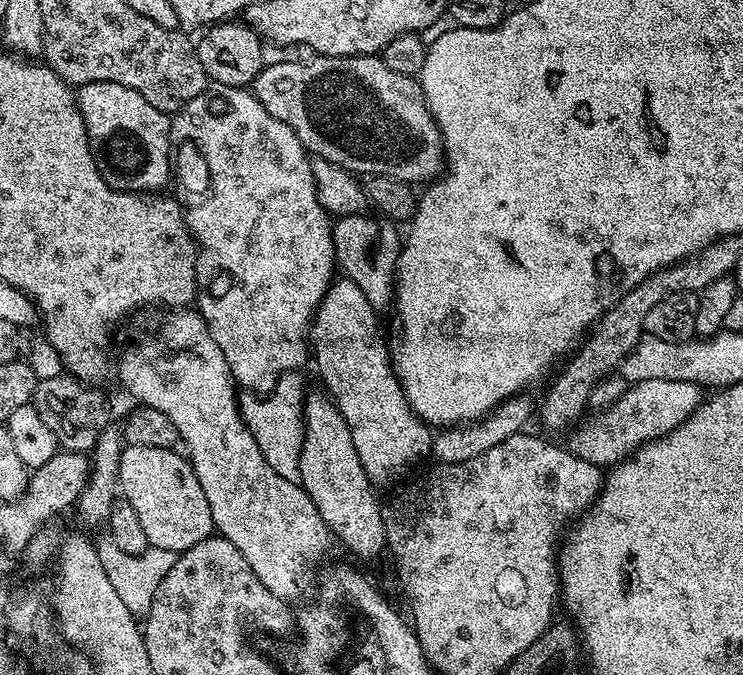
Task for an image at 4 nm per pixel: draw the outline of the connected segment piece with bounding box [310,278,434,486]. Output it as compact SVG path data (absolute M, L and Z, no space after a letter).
M333 279L314 313L310 352L314 360L316 356L316 368L328 387L327 395L349 427L369 482L381 486L395 485L409 475L408 468L431 453L434 432L410 406L392 368L389 345L384 345L380 337L380 320L376 316L378 310L370 306L370 298L355 282Z

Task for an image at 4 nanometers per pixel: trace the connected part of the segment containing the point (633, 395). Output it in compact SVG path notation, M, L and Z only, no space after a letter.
M650 378L646 382L629 384L627 390L607 409L597 411L593 420L585 419L575 429L577 432L566 441L566 447L569 452L591 464L615 466L628 459L642 445L660 440L682 426L682 422L694 415L701 403L702 389L694 382Z

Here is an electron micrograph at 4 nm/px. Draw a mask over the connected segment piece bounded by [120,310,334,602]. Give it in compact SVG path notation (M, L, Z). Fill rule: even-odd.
M168 310L163 314L165 316L149 332L142 333L121 356L120 380L136 402L166 414L166 418L174 422L182 444L188 447L186 456L206 494L215 531L242 550L242 558L250 562L250 570L258 574L258 582L262 582L268 596L292 602L295 596L307 590L312 571L334 543L334 535L307 490L297 481L282 478L282 474L266 462L262 450L258 450L258 442L254 442L254 434L250 434L240 413L238 385L230 366L199 311Z

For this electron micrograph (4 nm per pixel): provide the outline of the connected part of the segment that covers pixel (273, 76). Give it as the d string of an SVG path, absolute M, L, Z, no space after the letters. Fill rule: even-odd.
M313 55L308 59L312 60L304 60L301 64L292 60L284 60L281 64L265 63L250 85L258 102L262 102L278 122L286 122L290 130L298 134L305 152L326 158L326 162L334 162L334 166L342 166L360 178L389 176L405 184L420 186L441 175L446 164L444 138L426 106L419 79L390 70L379 55Z

